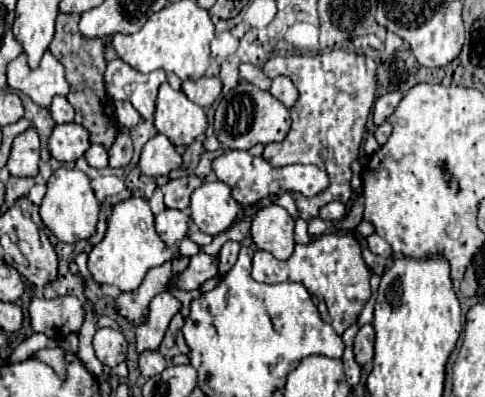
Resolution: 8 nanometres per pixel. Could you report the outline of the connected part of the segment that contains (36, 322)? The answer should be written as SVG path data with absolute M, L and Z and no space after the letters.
M65 295L55 299L33 297L29 305L31 327L37 333L57 333L61 337L77 333L83 323L83 303L77 297Z

